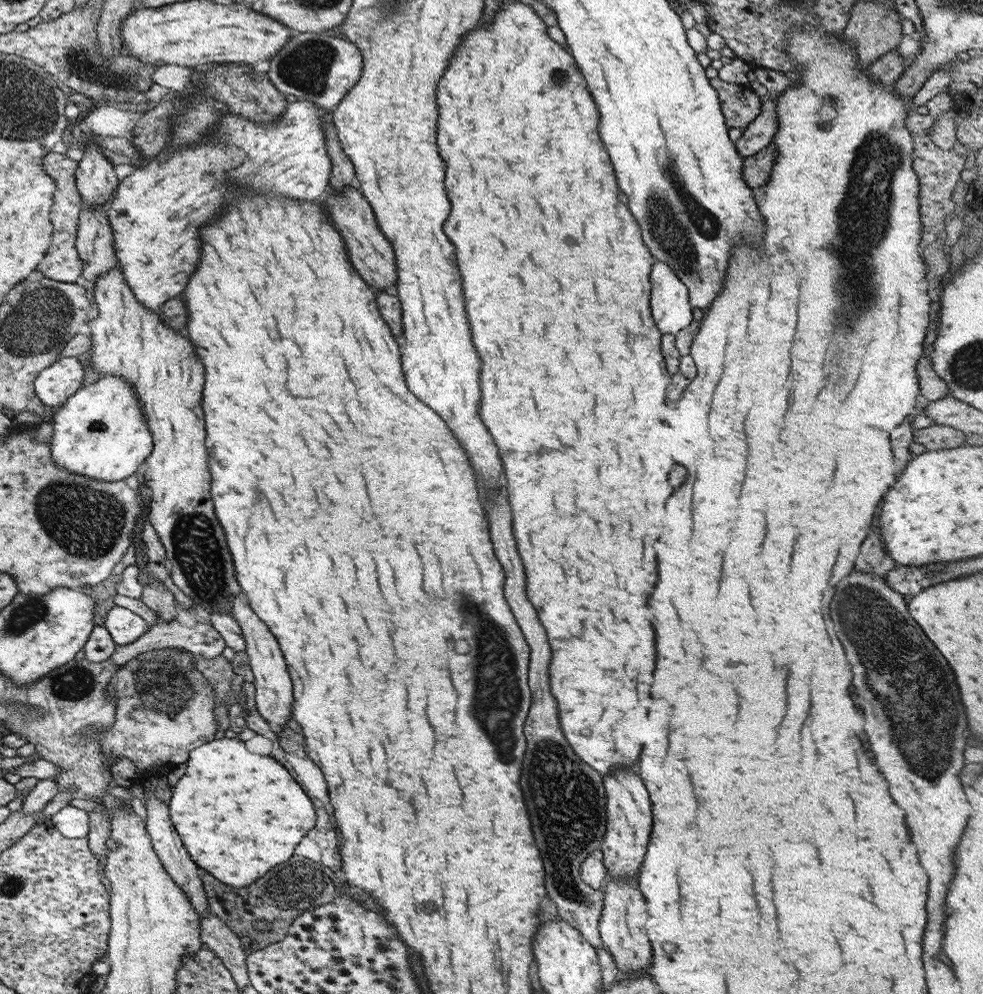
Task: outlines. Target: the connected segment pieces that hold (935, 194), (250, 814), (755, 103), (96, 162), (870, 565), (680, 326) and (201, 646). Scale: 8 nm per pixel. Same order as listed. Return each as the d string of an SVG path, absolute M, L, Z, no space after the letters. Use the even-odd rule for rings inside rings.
M916 112L904 120L904 125L912 133L912 141L914 141L912 167L920 181L918 199L920 199L920 221L922 221L921 250L939 238L940 232L948 222L948 216L956 210L956 202L952 201L952 192L960 182L961 173L967 164L966 159L952 148L944 151L934 144L931 138L933 122L934 119L930 116L921 116Z
M219 735L214 742L190 751L189 756L186 774L175 784L168 806L170 820L174 822L184 846L188 846L192 860L220 882L240 888L262 878L274 864L290 860L296 844L316 824L316 812L306 792L288 770L272 758L250 754L244 741L238 737Z
M714 77L710 84L719 94L722 115L729 129L745 129L762 113L761 97L752 92L748 83L732 84Z
M94 130L83 132L88 135L88 140L84 144L84 156L78 162L75 177L84 206L90 210L96 206L104 206L114 194L119 181L114 173L114 164L106 156L102 156L100 146L96 144L98 134Z
M876 522L874 532L864 540L864 546L860 548L860 556L856 560L856 570L864 574L876 574L880 578L887 578L886 574L896 566L892 558L888 558L888 552L884 554L884 548L880 546Z
M658 260L655 262L650 272L652 316L662 335L676 336L698 318L698 313L690 305L688 288L684 282L672 272L668 264Z
M170 620L170 622L159 621L156 624L149 625L148 631L142 634L139 639L124 645L117 645L116 651L110 656L114 664L124 666L129 660L136 658L143 653L152 652L154 650L164 648L178 647L179 649L186 649L189 653L198 654L202 658L216 658L222 654L225 647L225 640L220 636L220 633L212 626L202 622L196 622L196 626L184 626L178 620Z

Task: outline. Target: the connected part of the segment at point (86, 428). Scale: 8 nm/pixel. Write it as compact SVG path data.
M102 376L96 382L80 387L52 416L54 431L49 442L52 442L50 456L53 464L75 476L101 482L124 481L132 476L154 448L142 407L134 388L124 380L124 376Z

